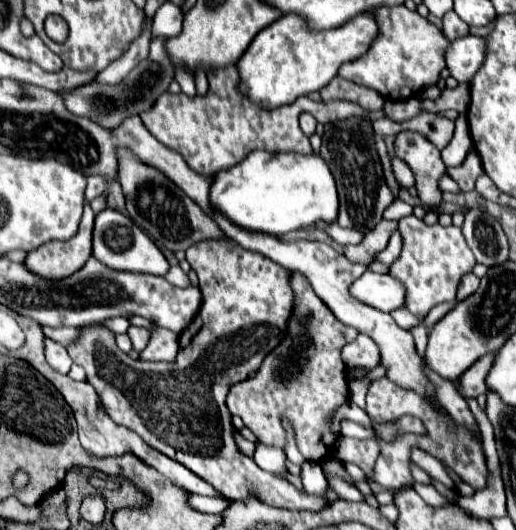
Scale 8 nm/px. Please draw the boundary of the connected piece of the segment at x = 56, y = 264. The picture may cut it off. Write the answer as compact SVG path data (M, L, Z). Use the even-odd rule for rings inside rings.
M84 205L84 215L78 233L68 241L50 241L42 247L26 253L24 265L42 279L64 279L74 271L82 269L92 253L92 227L94 211Z

